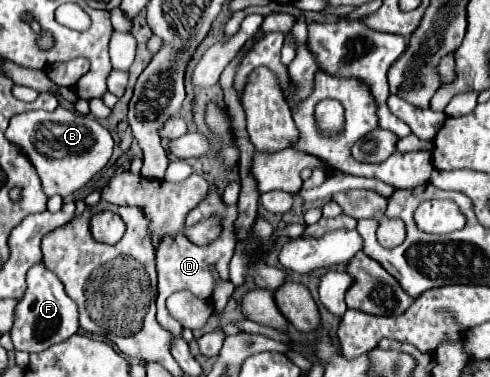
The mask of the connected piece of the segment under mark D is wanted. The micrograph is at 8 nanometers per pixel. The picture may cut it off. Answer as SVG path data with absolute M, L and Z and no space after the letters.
M210 190L208 196L202 200L200 206L196 206L196 210L192 210L186 218L186 228L198 224L200 220L204 220L206 216L220 216L220 226L222 226L222 232L220 236L212 242L212 244L204 244L204 246L198 246L194 242L190 242L184 234L178 234L174 238L162 238L156 246L156 268L158 268L158 322L162 324L162 328L170 330L172 334L180 336L182 332L182 326L180 322L176 322L168 308L166 308L166 298L178 290L190 290L194 292L198 298L204 298L208 300L212 290L214 290L214 280L212 280L212 266L218 270L220 278L228 278L228 262L230 258L234 256L234 248L236 248L236 242L234 242L234 220L236 220L236 206L232 208L226 208L222 198L218 196L216 190Z

